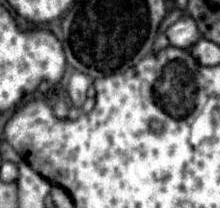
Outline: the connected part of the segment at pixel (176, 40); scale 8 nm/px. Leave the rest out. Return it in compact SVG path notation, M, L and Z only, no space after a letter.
M180 16L168 30L166 36L170 38L170 44L176 48L190 48L192 44L196 44L196 40L200 38L198 26L192 20L192 16Z

